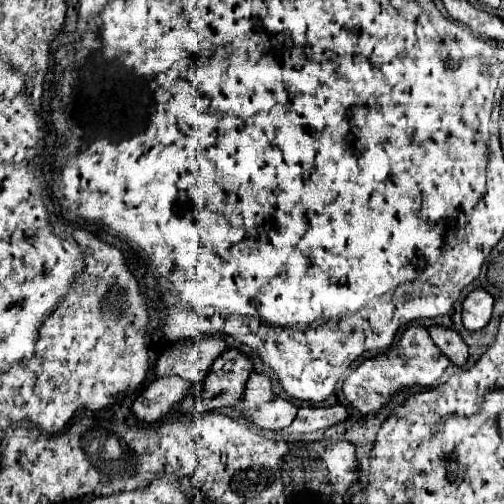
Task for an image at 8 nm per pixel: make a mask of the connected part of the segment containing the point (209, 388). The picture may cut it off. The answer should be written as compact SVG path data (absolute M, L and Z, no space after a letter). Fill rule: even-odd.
M230 348L212 364L210 374L206 376L200 390L194 392L194 398L200 398L206 410L238 406L252 370L252 360L238 348Z

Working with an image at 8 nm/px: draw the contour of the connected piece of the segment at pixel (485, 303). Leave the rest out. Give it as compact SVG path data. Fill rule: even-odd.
M474 290L462 304L462 322L466 330L480 330L492 316L492 296L486 290Z

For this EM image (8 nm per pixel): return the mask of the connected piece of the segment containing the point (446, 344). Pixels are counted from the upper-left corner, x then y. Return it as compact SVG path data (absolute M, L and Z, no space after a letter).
M430 326L428 332L430 332L434 344L442 350L442 354L446 354L450 358L452 364L456 364L456 366L466 364L468 346L456 330L450 330L450 328L444 328L444 326Z

